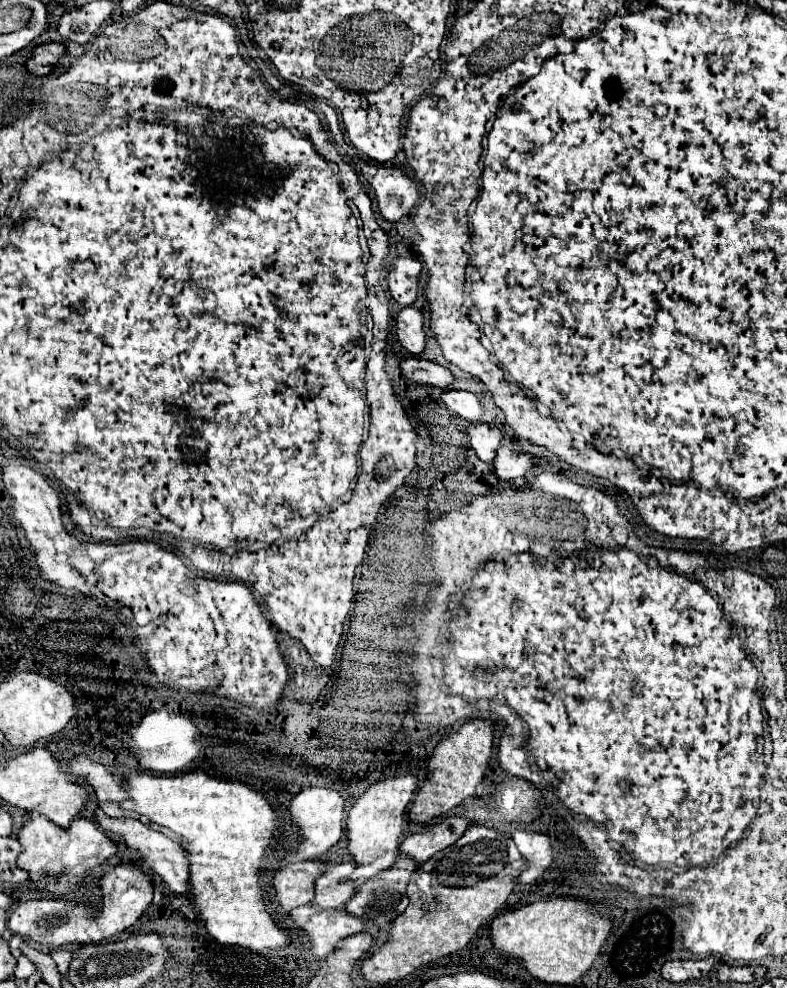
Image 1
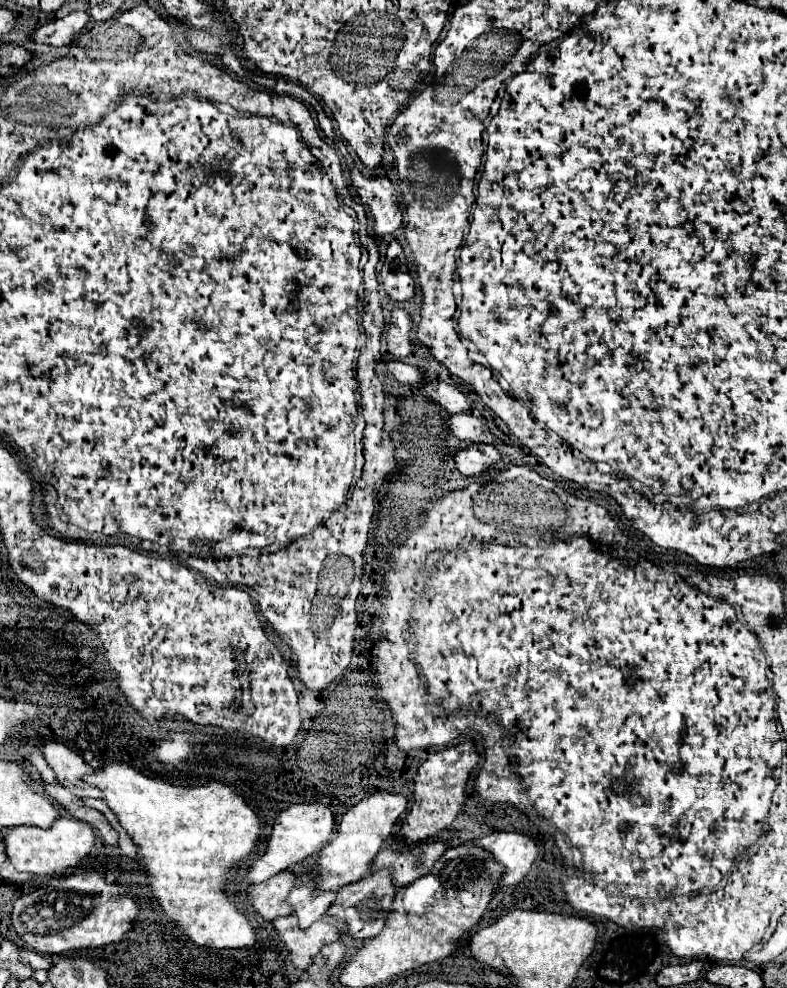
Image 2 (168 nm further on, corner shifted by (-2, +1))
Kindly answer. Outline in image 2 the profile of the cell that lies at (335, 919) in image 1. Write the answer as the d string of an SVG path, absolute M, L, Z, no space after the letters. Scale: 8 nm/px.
M295 914L273 920L273 928L279 934L279 940L285 944L285 950L291 954L291 962L297 970L305 970L325 944L339 940L339 930L327 920L319 920L307 930L301 930Z

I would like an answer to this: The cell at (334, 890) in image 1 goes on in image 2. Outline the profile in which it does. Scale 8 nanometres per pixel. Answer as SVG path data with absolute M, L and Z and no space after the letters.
M305 884L289 892L289 904L293 906L293 912L299 918L299 928L303 930L309 928L313 922L321 920L335 900L335 892L319 892L319 894L313 892L315 892L313 884Z

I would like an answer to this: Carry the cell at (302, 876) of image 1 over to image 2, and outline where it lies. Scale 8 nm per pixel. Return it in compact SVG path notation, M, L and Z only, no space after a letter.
M281 872L281 874L257 884L257 886L249 886L247 898L249 898L251 906L255 908L255 912L263 920L271 922L277 916L291 914L293 908L285 902L285 898L293 886L295 886L295 876L291 872Z

